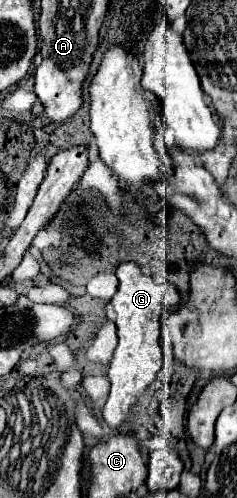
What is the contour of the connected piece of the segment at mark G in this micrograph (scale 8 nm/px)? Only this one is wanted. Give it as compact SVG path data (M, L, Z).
M133 261L119 263L117 267L119 291L111 299L111 307L115 313L119 345L111 359L107 377L111 381L111 393L103 407L103 419L111 429L121 429L139 403L141 395L149 389L149 385L157 379L157 373L163 367L161 353L161 315L167 307L173 307L181 301L181 295L173 283L157 285L153 277L141 273L141 267Z

